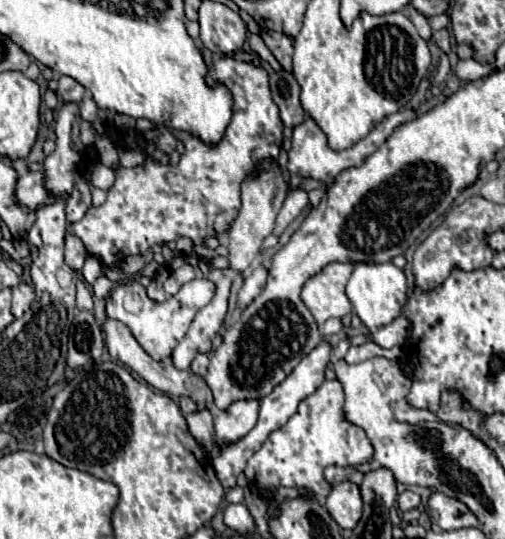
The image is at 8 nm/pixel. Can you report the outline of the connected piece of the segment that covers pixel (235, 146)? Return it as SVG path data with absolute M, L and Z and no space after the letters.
M221 58L209 68L209 84L213 82L223 82L235 98L233 118L227 126L225 138L217 146L209 148L197 138L187 138L185 152L175 168L169 164L153 162L153 160L147 160L143 166L137 166L137 168L119 168L115 172L117 176L115 184L107 192L107 202L99 208L89 208L83 220L69 224L67 232L71 236L77 236L83 242L87 254L97 258L103 266L117 268L119 258L125 260L127 256L133 256L133 254L145 254L153 244L167 244L181 236L189 236L195 244L203 244L207 236L225 234L241 208L241 194L239 194L241 178L245 178L245 174L253 168L253 162L257 162L257 158L279 156L281 140L283 140L283 122L269 94L267 72L247 62Z

